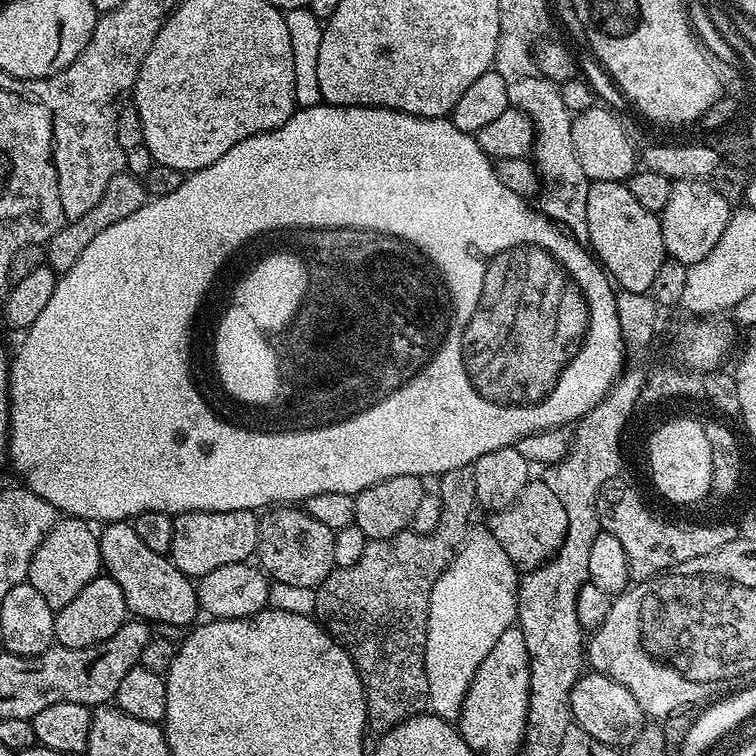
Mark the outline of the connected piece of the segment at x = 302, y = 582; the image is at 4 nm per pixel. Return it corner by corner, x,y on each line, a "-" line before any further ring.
276,506
260,516
256,556
261,569
271,579
289,586
315,590
336,567
334,562
335,531
310,518
300,506

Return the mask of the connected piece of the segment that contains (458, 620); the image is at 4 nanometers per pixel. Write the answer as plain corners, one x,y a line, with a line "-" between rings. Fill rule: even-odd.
487,530
473,531
460,548
454,562
438,578
430,594
428,611
428,637
424,651
424,673
428,679
428,703
435,715
443,720
455,721
460,714
468,688
482,661
506,629
513,627
516,615
516,590
518,569
512,560
498,546
492,533

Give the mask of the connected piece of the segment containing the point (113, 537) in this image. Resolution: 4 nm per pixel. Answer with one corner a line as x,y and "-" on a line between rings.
113,520
101,528
104,529
98,532
100,562
107,576
118,582
118,587
122,589
122,598
126,598
129,613
153,625
173,624
176,628
183,624
191,625
200,612
193,577
182,574
182,570
178,570
168,556
150,550
150,546
146,546
146,542
134,534
131,523

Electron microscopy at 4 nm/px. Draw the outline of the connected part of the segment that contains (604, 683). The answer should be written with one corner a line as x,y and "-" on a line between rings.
589,671
581,675
580,681
570,694
570,706
573,721
582,730
586,730
586,733
598,742
614,749
627,749
646,728
644,711
642,706
638,706
634,694
630,694
626,686
614,682
603,672

